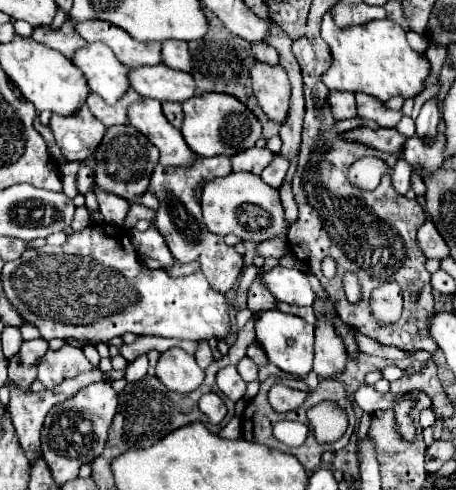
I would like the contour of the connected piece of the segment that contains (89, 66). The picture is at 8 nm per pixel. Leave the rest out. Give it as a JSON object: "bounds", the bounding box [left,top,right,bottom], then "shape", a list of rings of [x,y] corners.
{"bounds":[74,43,130,105],"shape":[[[90,43],[84,51],[76,51],[74,65],[86,75],[92,93],[98,93],[108,105],[120,101],[130,89],[130,69],[124,67],[104,43]]]}

